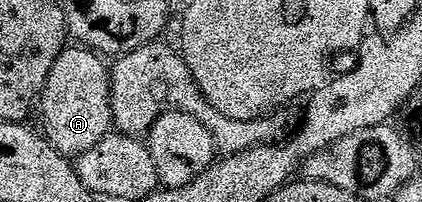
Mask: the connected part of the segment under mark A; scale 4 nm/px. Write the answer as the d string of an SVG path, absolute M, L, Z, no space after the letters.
M73 45L62 51L47 77L45 91L39 100L39 115L41 111L41 119L45 122L43 134L51 146L66 157L80 157L88 150L94 149L114 130L111 71L107 63L105 67L104 62L106 63L106 60L98 52L88 50L81 45Z

